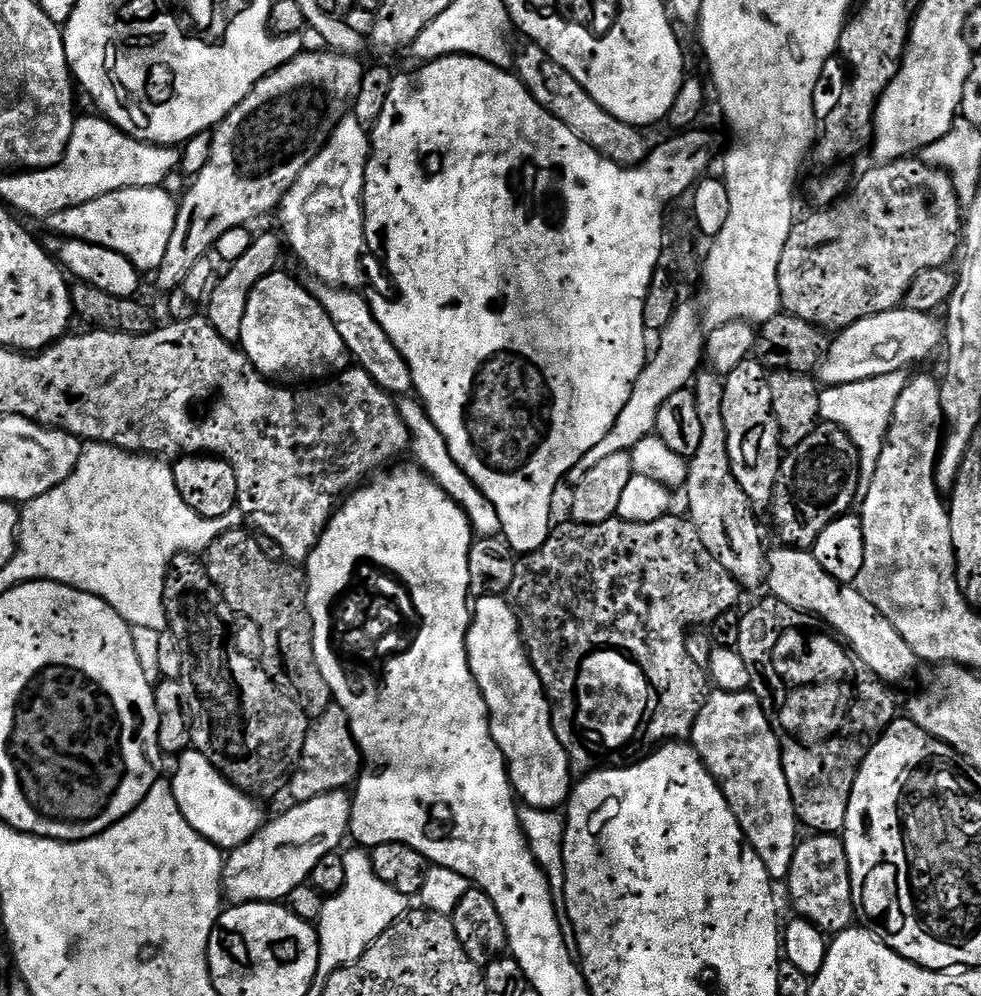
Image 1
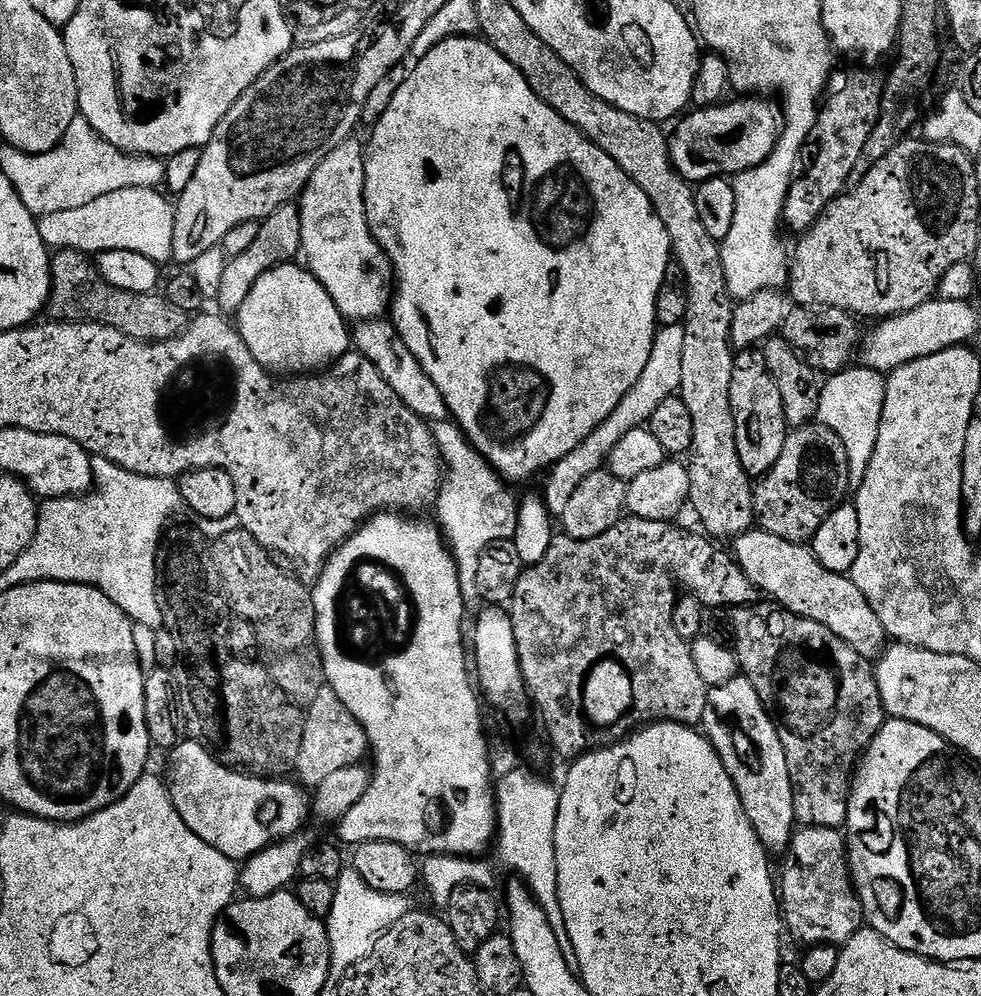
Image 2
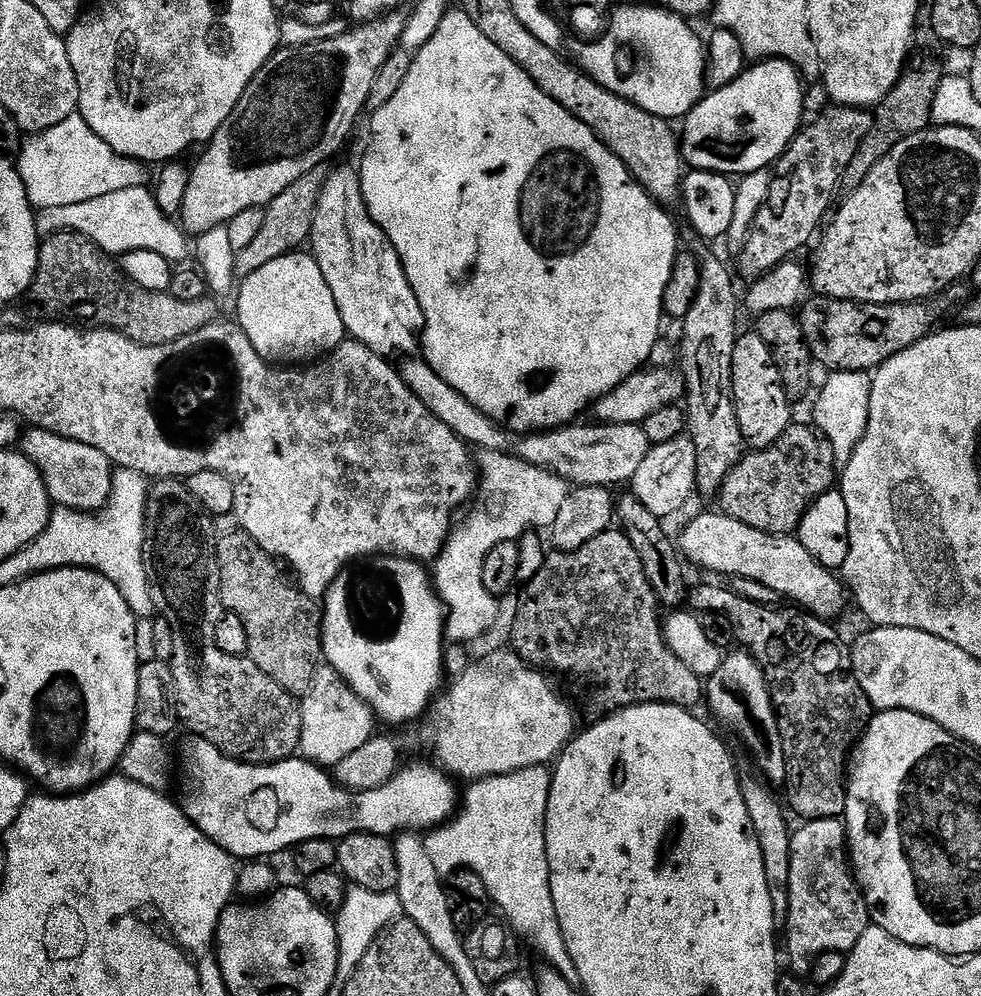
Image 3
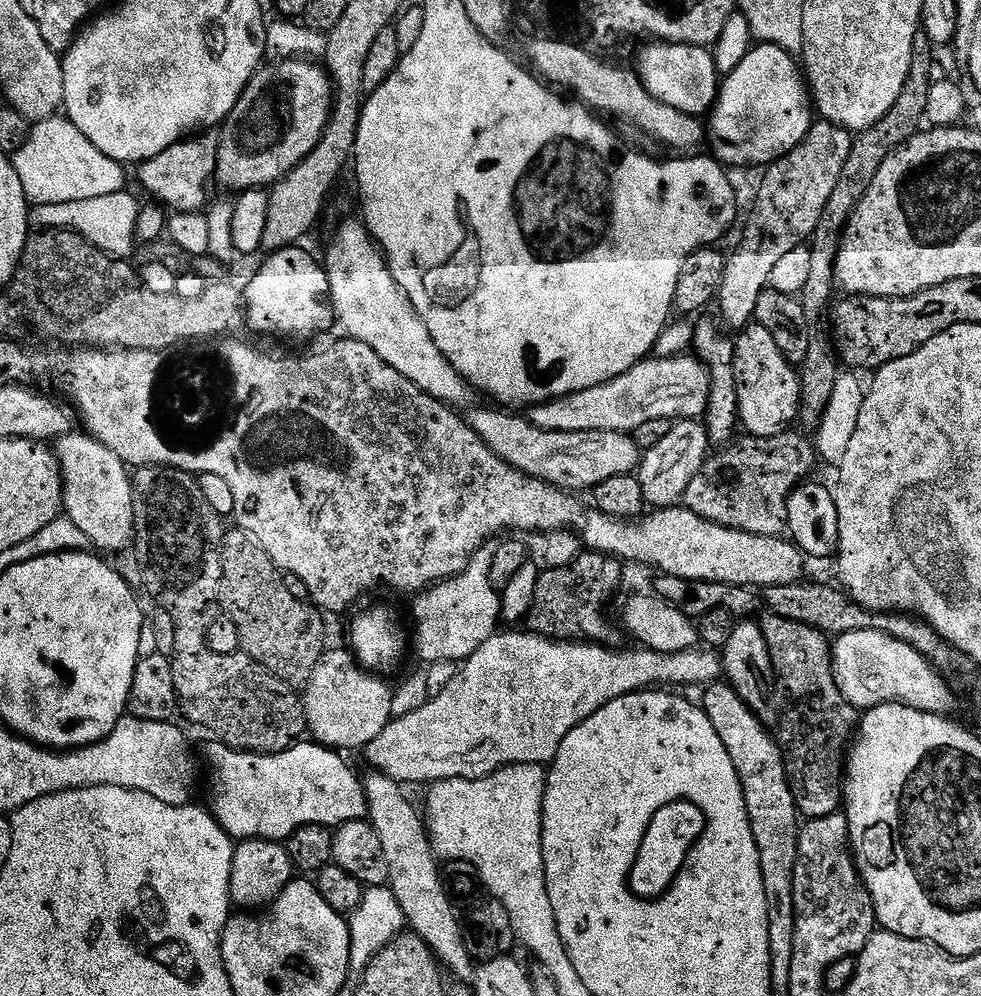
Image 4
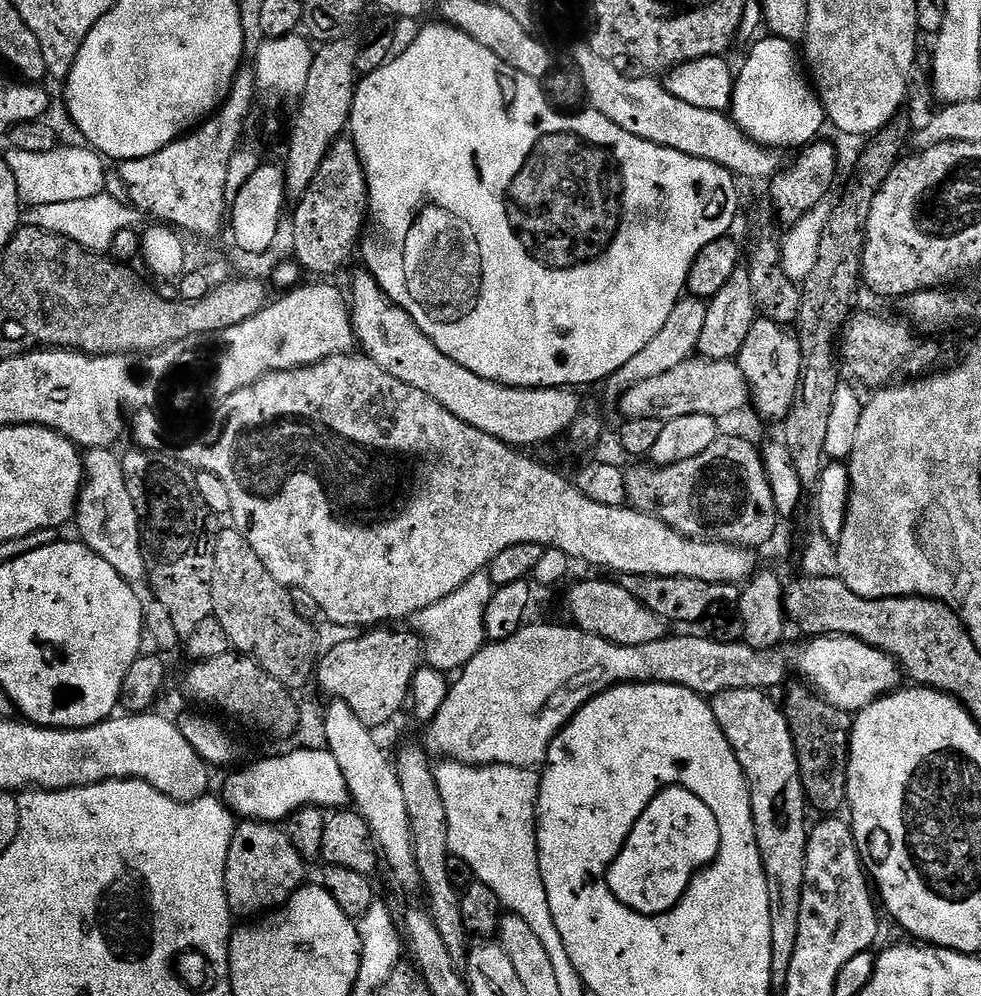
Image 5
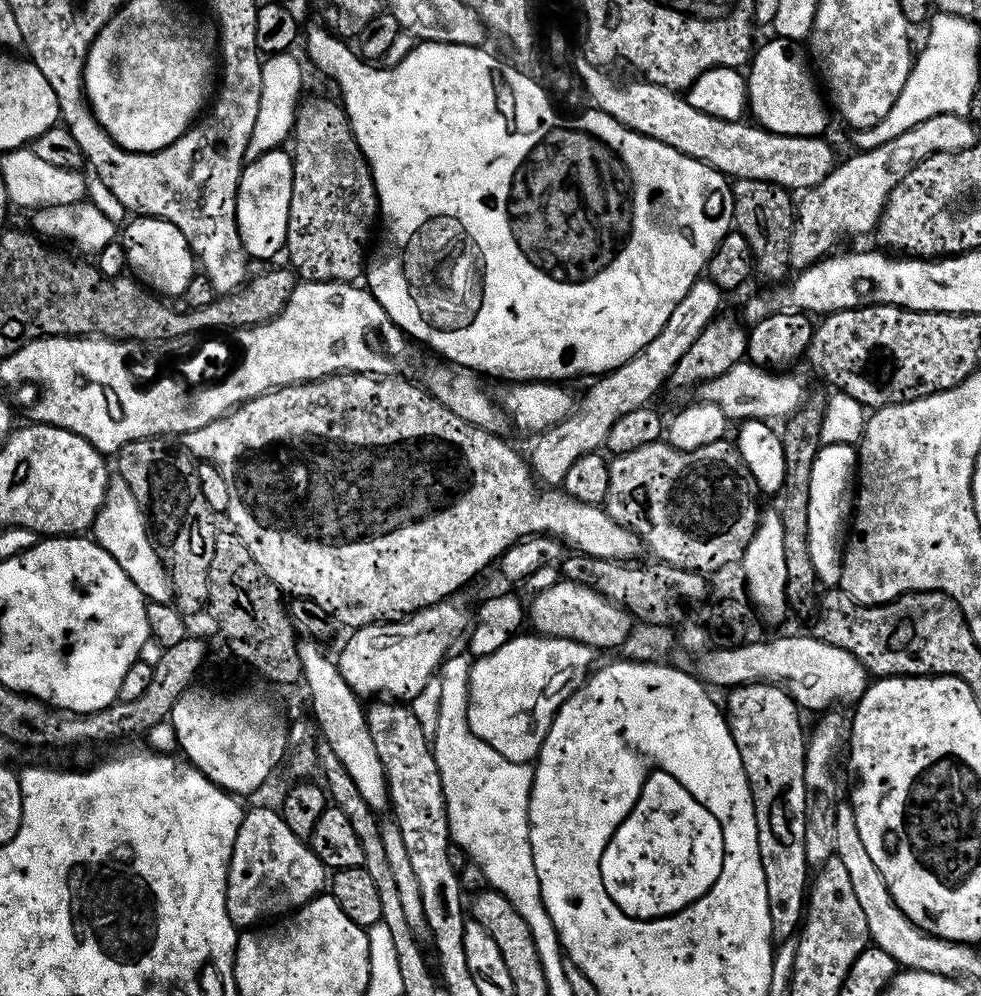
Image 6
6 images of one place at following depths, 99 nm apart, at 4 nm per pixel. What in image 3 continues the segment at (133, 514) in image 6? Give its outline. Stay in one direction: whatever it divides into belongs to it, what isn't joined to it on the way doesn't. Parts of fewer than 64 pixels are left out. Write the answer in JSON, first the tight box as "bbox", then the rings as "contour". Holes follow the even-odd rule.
{"bbox":[18,427,114,514],"contour":[[[29,427],[21,435],[18,448],[42,474],[53,505],[93,514],[108,507],[108,500],[112,497],[114,465],[102,450],[94,450],[94,446],[34,427]]]}

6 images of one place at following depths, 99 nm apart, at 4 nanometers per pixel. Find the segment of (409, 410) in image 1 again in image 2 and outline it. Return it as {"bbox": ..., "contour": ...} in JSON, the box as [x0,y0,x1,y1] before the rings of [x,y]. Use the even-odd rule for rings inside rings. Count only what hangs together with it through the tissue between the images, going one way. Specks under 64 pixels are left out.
{"bbox":[431,419,518,602],"contour":[[[451,419],[438,420],[431,425],[434,442],[440,451],[440,459],[444,466],[444,483],[440,485],[440,496],[436,499],[434,513],[438,519],[438,527],[444,533],[445,541],[450,545],[452,556],[456,559],[456,569],[460,575],[460,589],[465,601],[472,602],[477,599],[476,579],[478,578],[478,558],[482,550],[495,540],[510,540],[515,534],[515,524],[518,521],[518,496],[511,492],[503,476],[498,475],[489,466],[482,454],[465,436],[464,432]]]}

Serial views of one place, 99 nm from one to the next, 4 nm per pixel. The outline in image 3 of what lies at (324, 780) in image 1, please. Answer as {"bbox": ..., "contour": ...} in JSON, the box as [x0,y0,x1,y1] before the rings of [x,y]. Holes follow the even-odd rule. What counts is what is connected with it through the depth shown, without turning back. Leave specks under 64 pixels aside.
{"bbox":[299,666,377,770],"contour":[[[321,666],[310,682],[310,690],[299,701],[302,714],[302,738],[299,755],[312,764],[332,770],[342,758],[354,754],[377,731],[377,717],[365,700],[354,694],[351,686],[333,668]]]}

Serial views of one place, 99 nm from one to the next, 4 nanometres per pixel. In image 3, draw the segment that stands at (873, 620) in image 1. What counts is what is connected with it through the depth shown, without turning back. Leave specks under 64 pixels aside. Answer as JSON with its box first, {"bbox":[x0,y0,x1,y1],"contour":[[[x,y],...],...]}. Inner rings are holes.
{"bbox":[678,510,850,621],"contour":[[[719,510],[694,517],[685,526],[680,540],[678,538],[678,548],[689,565],[701,564],[706,571],[717,572],[727,578],[762,582],[762,586],[770,586],[770,590],[777,592],[785,601],[793,600],[788,602],[797,609],[818,616],[821,620],[835,621],[835,616],[842,615],[844,607],[850,604],[843,579],[833,569],[819,564],[814,554],[810,554],[810,550],[806,550],[795,535],[766,534]]]}

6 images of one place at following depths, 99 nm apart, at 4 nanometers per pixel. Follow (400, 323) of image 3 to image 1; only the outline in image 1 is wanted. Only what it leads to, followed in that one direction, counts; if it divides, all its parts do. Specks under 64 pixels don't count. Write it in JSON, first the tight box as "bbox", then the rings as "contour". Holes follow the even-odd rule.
{"bbox":[278,115,369,289],"contour":[[[353,115],[342,117],[338,126],[332,131],[328,145],[298,174],[294,186],[284,195],[284,200],[278,209],[278,217],[284,223],[283,239],[290,252],[293,252],[309,272],[323,284],[332,284],[335,288],[359,289],[364,280],[364,268],[360,263],[364,260],[366,245],[364,243],[364,179],[369,153],[352,152],[352,148],[367,149],[369,137],[362,134],[358,118]]]}

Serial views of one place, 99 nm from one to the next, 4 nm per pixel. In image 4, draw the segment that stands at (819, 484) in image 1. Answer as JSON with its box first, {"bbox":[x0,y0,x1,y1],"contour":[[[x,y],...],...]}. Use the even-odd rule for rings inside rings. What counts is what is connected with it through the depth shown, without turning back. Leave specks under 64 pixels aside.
{"bbox":[682,430,818,537],"contour":[[[785,430],[779,432],[776,436],[749,436],[745,435],[744,440],[737,439],[735,442],[729,443],[727,447],[717,454],[709,455],[708,459],[705,460],[702,470],[698,470],[698,474],[694,474],[694,478],[690,482],[690,486],[686,486],[684,491],[684,499],[682,501],[683,507],[689,508],[691,512],[696,514],[700,520],[709,520],[714,522],[718,526],[723,528],[733,528],[739,532],[745,532],[746,534],[754,534],[755,536],[778,536],[783,537],[788,527],[788,499],[794,489],[800,487],[801,484],[805,483],[809,479],[808,476],[812,471],[815,470],[816,464],[818,465],[818,453],[814,447],[813,441],[808,440],[804,436],[799,436],[798,433],[792,432],[796,430]]]}

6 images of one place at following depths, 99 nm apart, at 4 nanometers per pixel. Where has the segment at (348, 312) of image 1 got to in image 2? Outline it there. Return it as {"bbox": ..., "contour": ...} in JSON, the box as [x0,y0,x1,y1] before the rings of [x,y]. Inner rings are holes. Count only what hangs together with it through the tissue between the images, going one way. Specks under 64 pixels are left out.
{"bbox":[354,318,449,422],"contour":[[[384,318],[359,321],[354,328],[354,348],[367,360],[374,362],[378,374],[386,378],[390,390],[394,390],[394,394],[398,394],[398,398],[402,398],[402,402],[406,402],[406,406],[414,410],[414,414],[429,422],[449,419],[448,407],[438,391],[438,386],[434,386],[430,374],[422,370],[418,358],[410,354],[410,346],[402,342],[402,338],[396,333],[395,324]]]}

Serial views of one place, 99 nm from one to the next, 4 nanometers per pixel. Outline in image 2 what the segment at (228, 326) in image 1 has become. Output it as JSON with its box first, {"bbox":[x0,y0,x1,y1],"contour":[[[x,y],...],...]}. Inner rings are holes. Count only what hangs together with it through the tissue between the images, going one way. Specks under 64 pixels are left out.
{"bbox":[215,203,302,310],"contour":[[[295,203],[283,204],[274,210],[264,220],[260,221],[258,239],[242,254],[231,257],[227,261],[223,271],[222,284],[219,287],[215,303],[224,308],[239,310],[242,302],[250,298],[250,290],[254,290],[254,282],[262,278],[271,268],[277,268],[280,264],[295,261],[301,255],[300,243],[302,242],[302,222],[300,210]]]}

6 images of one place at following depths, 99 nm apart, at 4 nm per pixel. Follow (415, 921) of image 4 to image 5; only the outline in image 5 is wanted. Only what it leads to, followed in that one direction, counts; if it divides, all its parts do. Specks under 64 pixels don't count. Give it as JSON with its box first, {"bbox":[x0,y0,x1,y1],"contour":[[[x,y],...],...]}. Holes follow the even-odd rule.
{"bbox":[322,700,421,890],"contour":[[[334,700],[329,704],[322,716],[326,748],[338,761],[353,807],[370,826],[376,847],[383,861],[385,858],[397,884],[404,890],[418,890],[421,887],[421,876],[417,859],[414,858],[406,798],[403,797],[395,763],[376,742],[373,731],[345,703]]]}

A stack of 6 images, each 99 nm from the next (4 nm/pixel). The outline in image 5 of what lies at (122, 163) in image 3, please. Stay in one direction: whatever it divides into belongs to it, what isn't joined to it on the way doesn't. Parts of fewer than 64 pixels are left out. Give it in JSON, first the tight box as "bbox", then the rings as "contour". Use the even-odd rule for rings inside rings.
{"bbox":[6,146,105,208],"contour":[[[58,146],[46,154],[29,152],[7,153],[6,159],[18,186],[21,205],[33,208],[47,206],[49,202],[79,202],[82,198],[94,198],[105,191],[104,164],[99,152],[91,147],[64,148]]]}

